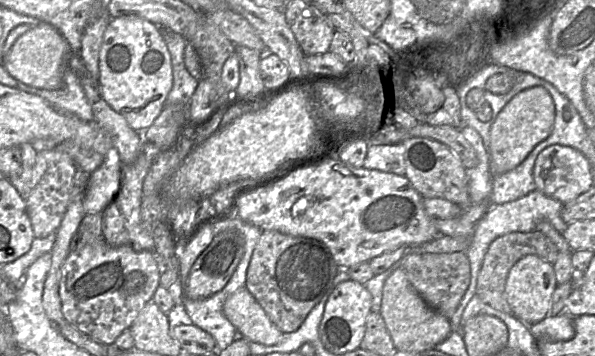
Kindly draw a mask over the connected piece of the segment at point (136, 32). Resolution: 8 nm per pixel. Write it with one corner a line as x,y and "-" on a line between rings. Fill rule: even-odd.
137,16
111,19
100,49
98,81
101,94
110,107
121,114
134,130
147,130
166,106
167,97
173,88
172,59
162,29

